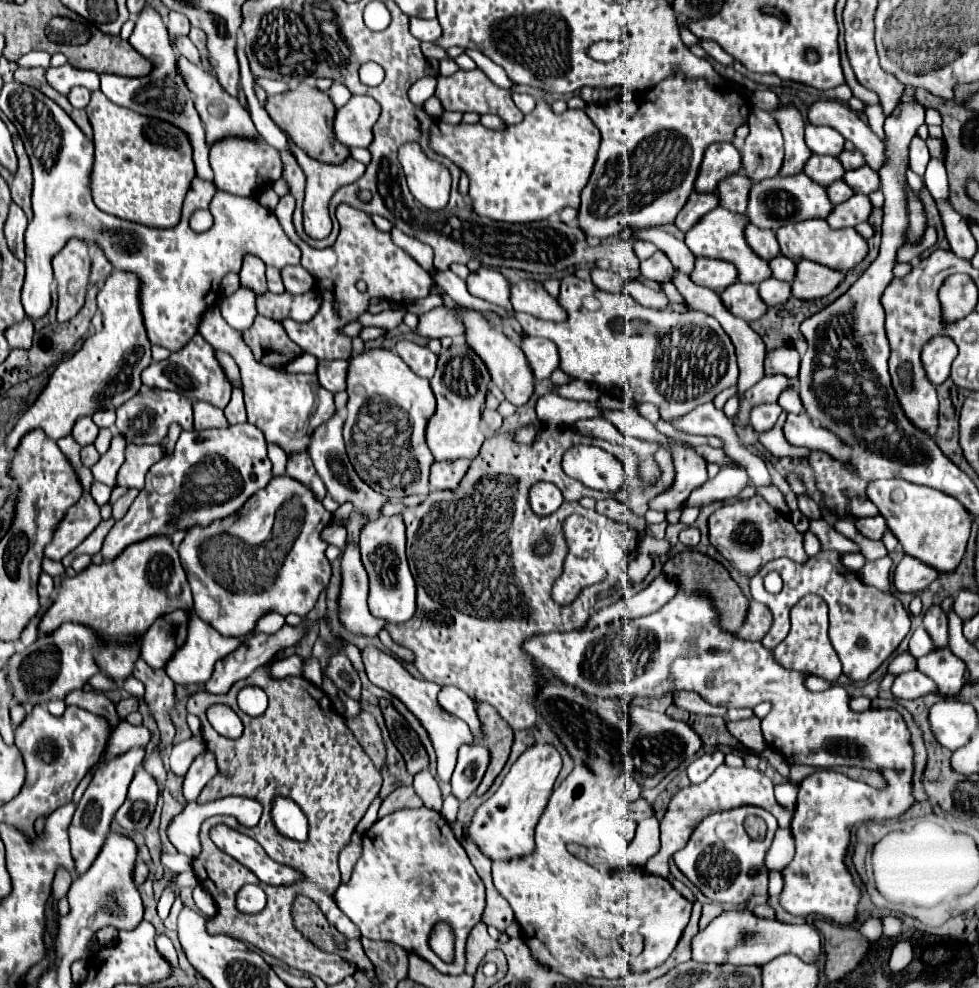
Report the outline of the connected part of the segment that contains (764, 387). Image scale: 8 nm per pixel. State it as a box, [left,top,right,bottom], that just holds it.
[734,375,798,425]

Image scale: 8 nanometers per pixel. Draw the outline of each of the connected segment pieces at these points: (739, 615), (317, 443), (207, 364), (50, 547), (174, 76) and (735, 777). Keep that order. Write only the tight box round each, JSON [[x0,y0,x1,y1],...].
[[664,551,748,631],[310,415,388,521],[142,333,232,409],[44,485,100,561],[100,5,212,181],[698,765,794,827]]

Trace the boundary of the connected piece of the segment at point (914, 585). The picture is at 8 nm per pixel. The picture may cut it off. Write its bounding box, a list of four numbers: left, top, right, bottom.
[894,555,938,591]

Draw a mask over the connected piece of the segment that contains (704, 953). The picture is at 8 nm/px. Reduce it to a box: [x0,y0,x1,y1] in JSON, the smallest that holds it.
[692,909,822,965]

